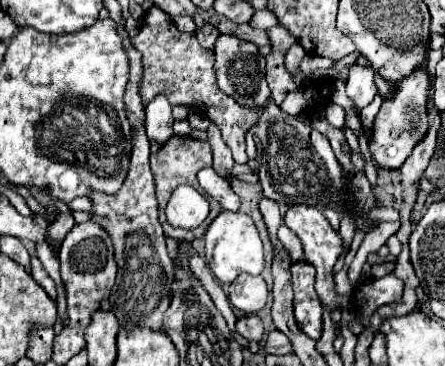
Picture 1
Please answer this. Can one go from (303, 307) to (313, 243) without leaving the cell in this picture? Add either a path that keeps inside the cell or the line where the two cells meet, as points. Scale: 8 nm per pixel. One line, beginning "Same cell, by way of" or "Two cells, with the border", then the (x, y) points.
Two cells, with the border (305, 261), (308, 261), (316, 269), (315, 293), (318, 293), (319, 301), (321, 301), (323, 306)

